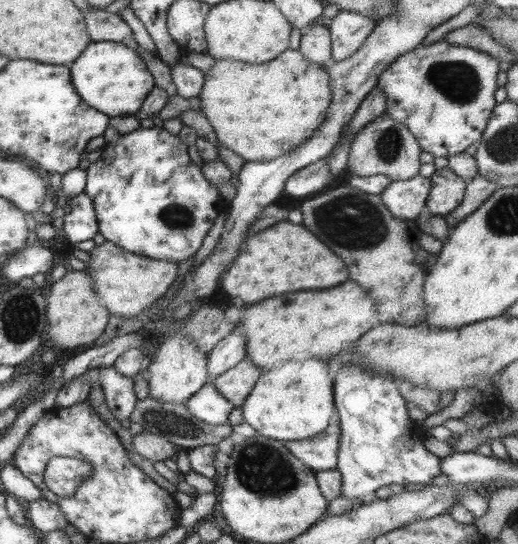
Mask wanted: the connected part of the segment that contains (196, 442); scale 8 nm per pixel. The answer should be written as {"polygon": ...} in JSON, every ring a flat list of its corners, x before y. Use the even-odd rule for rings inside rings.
{"polygon":[[150,396,142,400,137,400,136,408,132,410,129,419,130,422,138,422,148,432,166,437,168,441,178,445,180,448,189,449,206,446,206,444,218,444,227,436,236,437,232,427,227,423,221,425,203,423,194,417,192,413,188,412,186,405,176,402,160,402,160,400,154,400]]}

